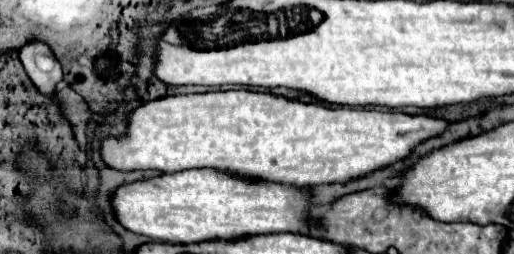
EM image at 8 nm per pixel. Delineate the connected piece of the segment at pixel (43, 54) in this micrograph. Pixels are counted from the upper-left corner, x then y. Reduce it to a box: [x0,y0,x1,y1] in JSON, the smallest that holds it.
[18,43,64,97]

